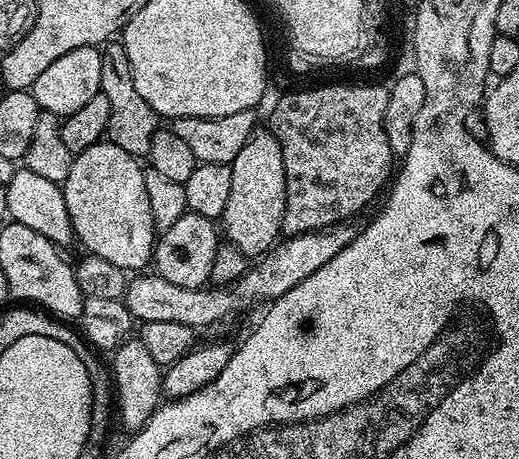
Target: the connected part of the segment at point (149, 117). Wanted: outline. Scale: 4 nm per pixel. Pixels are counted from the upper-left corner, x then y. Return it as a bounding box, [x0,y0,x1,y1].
[100,40,158,159]

